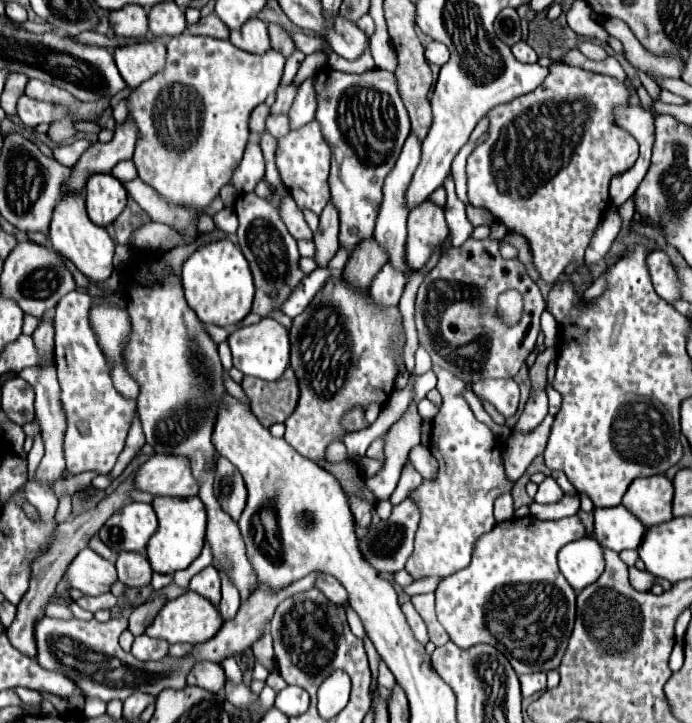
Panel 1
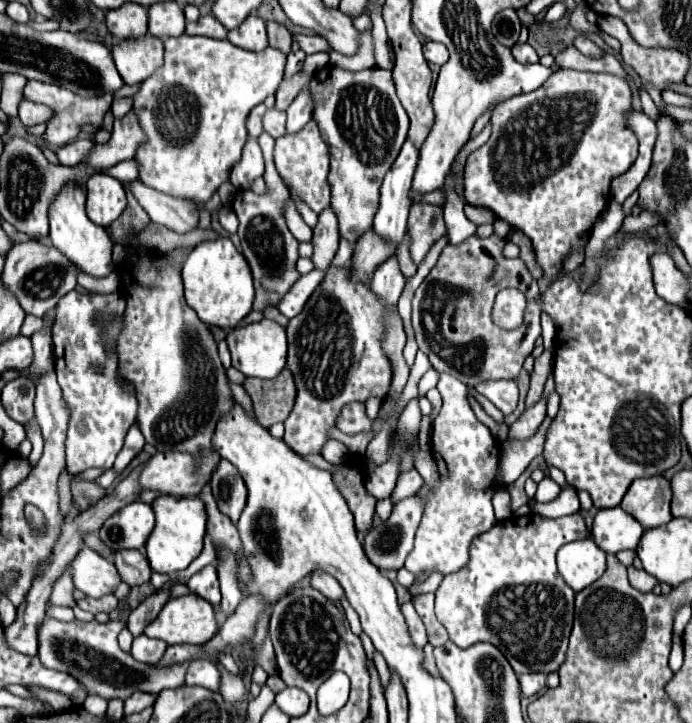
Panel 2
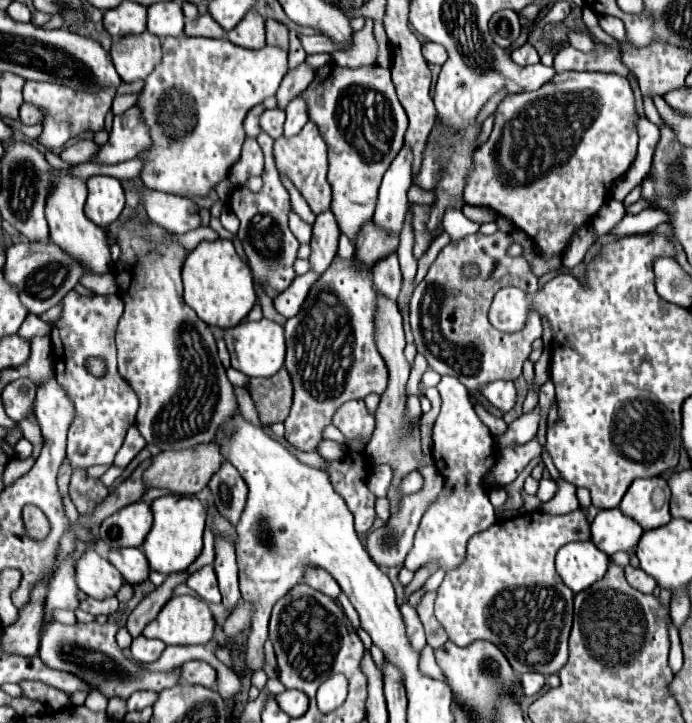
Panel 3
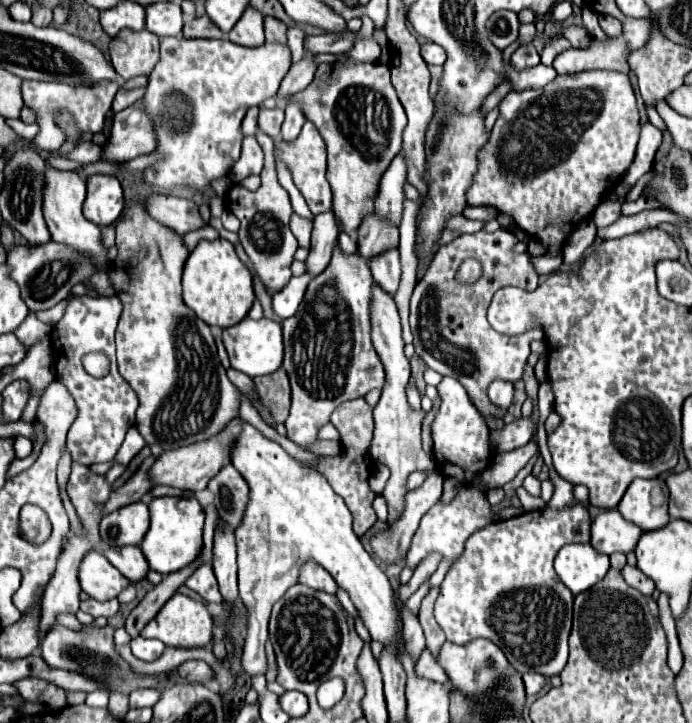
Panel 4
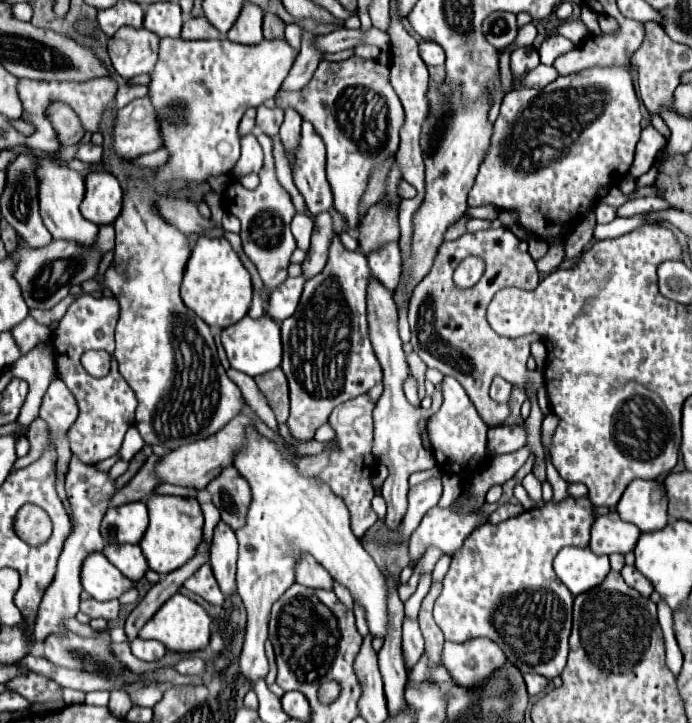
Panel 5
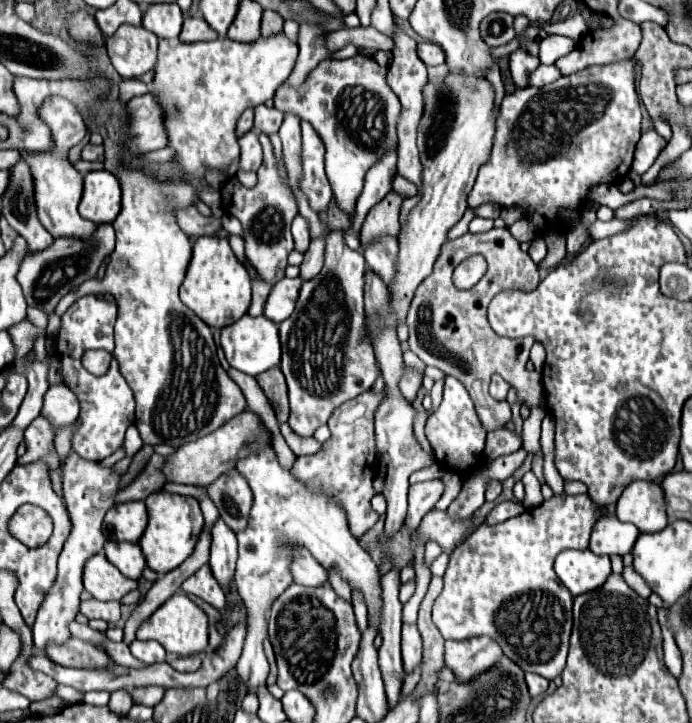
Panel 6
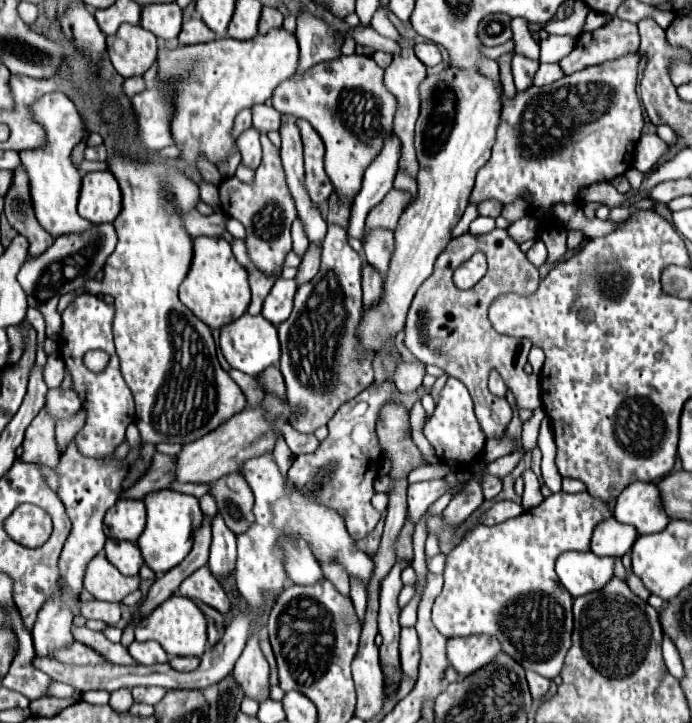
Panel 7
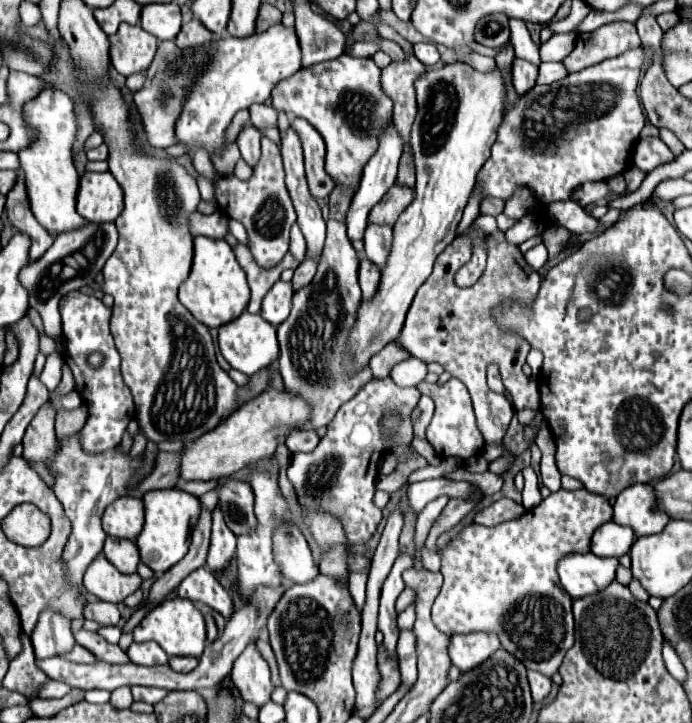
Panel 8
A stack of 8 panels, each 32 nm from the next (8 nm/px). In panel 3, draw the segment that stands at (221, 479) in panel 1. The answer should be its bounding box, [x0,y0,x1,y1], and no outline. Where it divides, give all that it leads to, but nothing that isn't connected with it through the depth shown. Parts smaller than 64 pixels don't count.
[208,462,248,524]

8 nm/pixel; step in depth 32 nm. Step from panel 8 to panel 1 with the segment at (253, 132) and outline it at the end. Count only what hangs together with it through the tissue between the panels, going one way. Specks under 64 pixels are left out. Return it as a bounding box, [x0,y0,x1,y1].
[232,138,264,194]

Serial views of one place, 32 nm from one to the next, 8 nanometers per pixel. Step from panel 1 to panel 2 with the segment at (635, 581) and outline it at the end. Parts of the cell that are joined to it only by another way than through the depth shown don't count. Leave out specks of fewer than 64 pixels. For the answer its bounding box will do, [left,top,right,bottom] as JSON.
[628,566,658,592]

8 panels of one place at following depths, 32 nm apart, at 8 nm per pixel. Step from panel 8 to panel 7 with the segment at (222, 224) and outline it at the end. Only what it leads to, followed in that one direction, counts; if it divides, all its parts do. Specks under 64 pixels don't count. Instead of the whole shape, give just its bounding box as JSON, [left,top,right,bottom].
[182,208,224,238]

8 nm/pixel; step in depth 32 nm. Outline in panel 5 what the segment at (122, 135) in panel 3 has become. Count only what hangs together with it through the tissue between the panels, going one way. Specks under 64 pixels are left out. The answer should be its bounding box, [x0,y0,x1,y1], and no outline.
[112,98,162,160]

